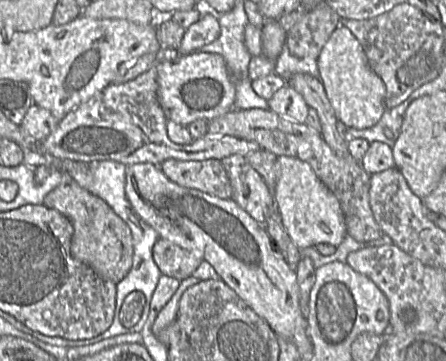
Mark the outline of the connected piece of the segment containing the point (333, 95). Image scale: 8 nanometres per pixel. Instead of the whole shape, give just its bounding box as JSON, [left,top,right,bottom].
[317,25,385,129]

